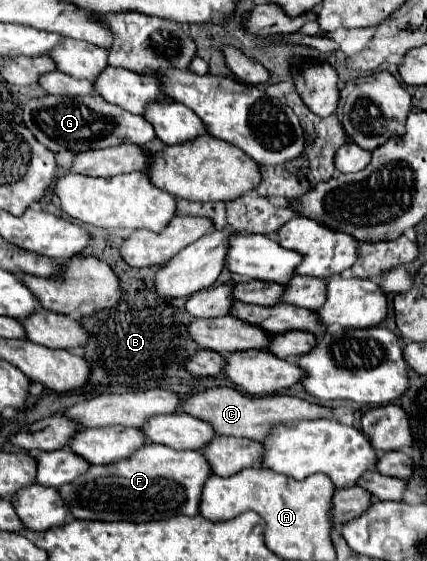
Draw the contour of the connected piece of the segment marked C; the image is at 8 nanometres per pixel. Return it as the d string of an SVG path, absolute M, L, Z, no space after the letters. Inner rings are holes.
M209 388L203 392L191 392L183 398L181 410L189 416L195 416L215 430L221 436L237 436L261 442L267 436L267 430L273 424L291 422L291 420L309 420L309 418L333 418L333 410L317 404L309 404L295 396L271 394L271 396L245 396L233 388Z

